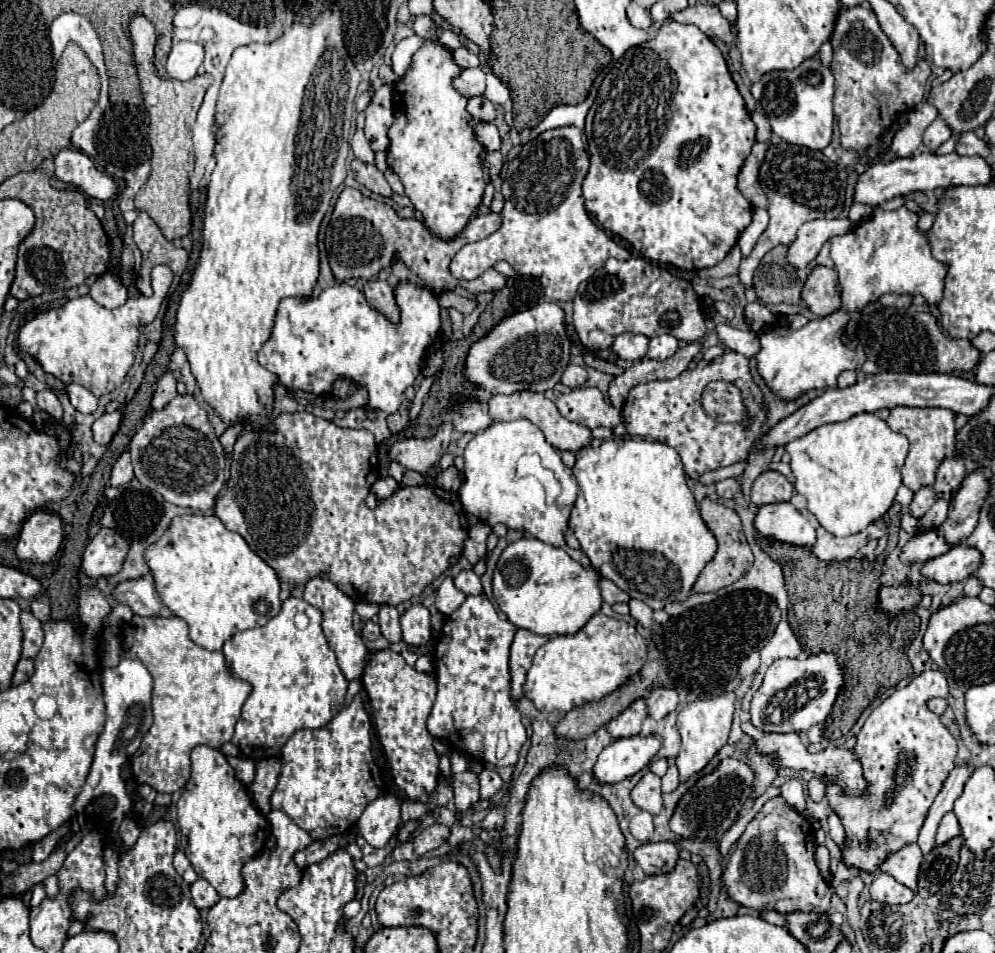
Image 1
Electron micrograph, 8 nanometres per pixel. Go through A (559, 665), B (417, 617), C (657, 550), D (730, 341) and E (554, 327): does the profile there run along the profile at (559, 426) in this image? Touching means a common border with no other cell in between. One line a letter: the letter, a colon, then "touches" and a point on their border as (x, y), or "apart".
A: apart
B: apart
C: touches (585, 447)
D: apart
E: touches (519, 390)

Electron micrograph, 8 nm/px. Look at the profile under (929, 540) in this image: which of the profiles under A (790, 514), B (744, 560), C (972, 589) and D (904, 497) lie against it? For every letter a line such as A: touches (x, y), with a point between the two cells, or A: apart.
A: apart
B: apart
C: apart
D: apart

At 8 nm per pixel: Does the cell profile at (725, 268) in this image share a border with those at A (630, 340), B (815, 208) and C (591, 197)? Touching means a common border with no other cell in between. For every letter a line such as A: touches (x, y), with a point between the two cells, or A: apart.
A: apart
B: touches (739, 265)
C: touches (719, 261)

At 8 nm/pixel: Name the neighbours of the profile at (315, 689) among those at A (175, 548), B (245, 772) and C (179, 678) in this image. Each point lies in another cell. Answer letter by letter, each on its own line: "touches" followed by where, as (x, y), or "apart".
A: touches (253, 627)
B: touches (247, 757)
C: touches (245, 699)

